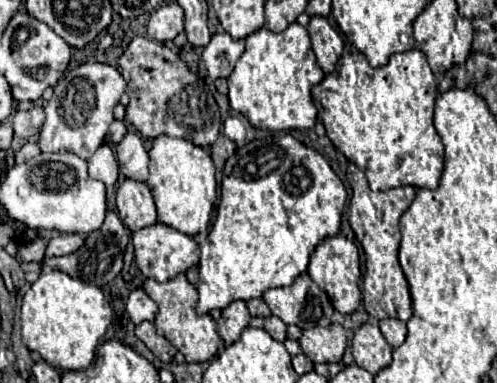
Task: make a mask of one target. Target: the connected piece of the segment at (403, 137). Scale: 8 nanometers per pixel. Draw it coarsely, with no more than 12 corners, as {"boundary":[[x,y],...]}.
{"boundary":[[418,48],[346,52],[312,96],[372,190],[438,188],[436,78]]}

